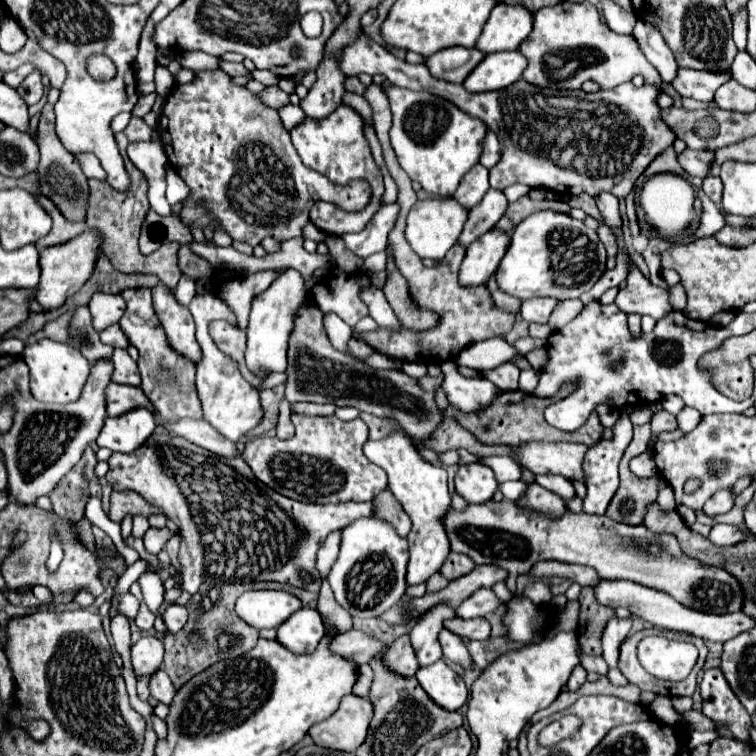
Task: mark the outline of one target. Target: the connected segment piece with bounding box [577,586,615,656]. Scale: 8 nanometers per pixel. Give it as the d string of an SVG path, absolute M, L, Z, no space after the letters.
M583 588L579 596L579 642L583 644L585 654L601 654L601 632L605 624L615 616L615 610L597 602L593 588Z

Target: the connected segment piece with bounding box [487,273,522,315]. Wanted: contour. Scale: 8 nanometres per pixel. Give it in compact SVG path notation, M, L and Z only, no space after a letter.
M495 273L490 277L487 287L491 297L493 298L493 302L495 302L495 306L514 315L518 313L522 301L504 293L499 289L495 279Z

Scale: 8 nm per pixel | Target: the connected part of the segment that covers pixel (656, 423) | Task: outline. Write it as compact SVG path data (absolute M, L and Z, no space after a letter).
M667 410L655 412L655 416L653 416L653 440L661 432L669 432L669 430L677 430L677 416L669 414Z

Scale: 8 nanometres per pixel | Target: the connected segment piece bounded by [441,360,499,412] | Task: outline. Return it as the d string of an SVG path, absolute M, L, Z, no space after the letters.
M443 362L441 370L445 374L443 388L447 392L449 404L457 406L463 412L473 412L479 408L487 408L495 396L499 396L499 388L485 378L465 378L457 372L455 362Z

